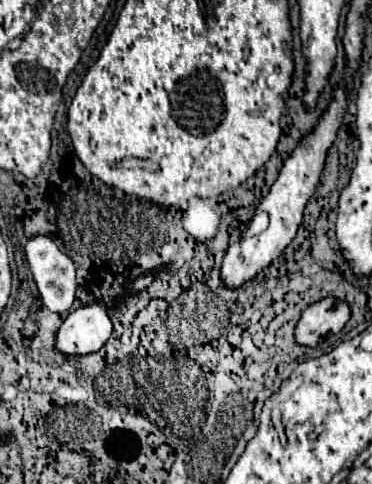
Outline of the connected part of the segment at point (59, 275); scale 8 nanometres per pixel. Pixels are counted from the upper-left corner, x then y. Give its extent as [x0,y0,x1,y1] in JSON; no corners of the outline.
[24,235,78,313]

